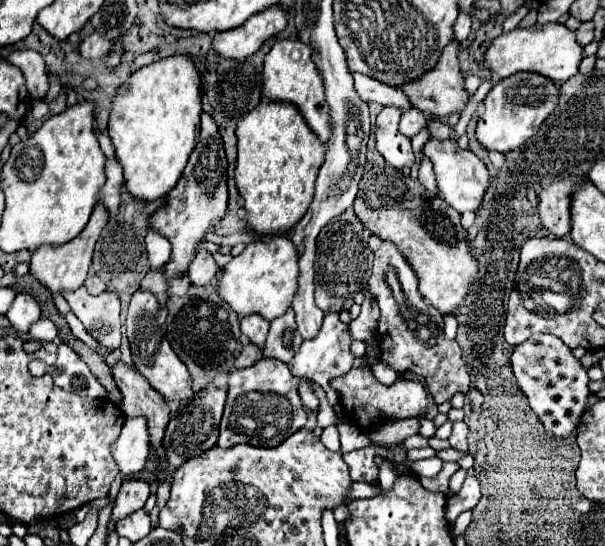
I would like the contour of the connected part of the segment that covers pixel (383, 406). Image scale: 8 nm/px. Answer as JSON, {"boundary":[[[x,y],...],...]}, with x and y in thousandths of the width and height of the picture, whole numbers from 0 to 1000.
{"boundary":[[[602,668],[592,676],[582,676],[579,683],[572,683],[565,690],[555,690],[552,698],[545,698],[545,709],[559,716],[562,738],[569,745],[569,756],[575,760],[575,767],[585,767],[602,786],[608,786],[615,775],[621,775],[621,767],[691,764],[694,756],[701,756],[704,738],[707,738],[707,720],[691,698],[658,690],[658,698],[648,709],[635,709],[631,701],[621,698],[612,672],[602,672]]]}

